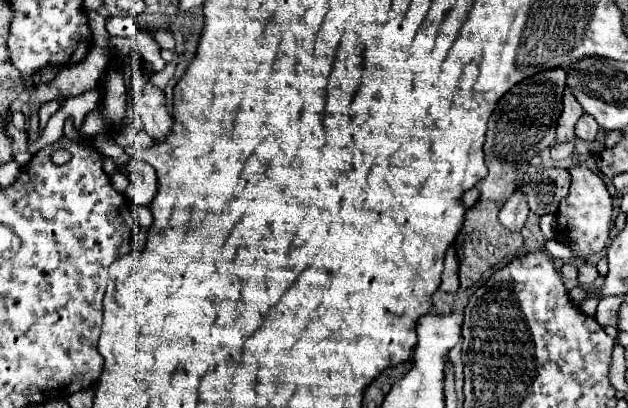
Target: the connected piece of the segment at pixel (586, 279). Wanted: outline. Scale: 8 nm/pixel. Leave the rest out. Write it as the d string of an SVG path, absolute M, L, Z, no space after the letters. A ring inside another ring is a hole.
M584 263L584 265L580 265L578 267L578 283L580 285L590 285L594 279L598 277L598 271L596 271L596 267L594 265L588 265L588 263Z

